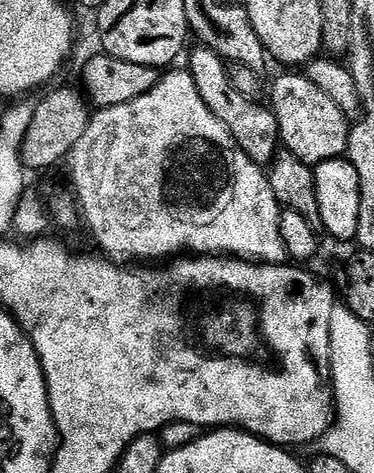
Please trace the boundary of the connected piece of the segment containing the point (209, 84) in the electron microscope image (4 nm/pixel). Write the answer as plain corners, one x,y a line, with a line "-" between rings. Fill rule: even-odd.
200,46
197,49
192,56
190,71
194,86
198,86
198,94
202,94
202,102
206,102
212,113
228,127
230,134
234,134
238,146
242,146
242,150
254,163
261,166
271,165
282,144
276,113
261,101
246,98
246,94
242,94
242,90
234,86
229,65
224,57
210,48

